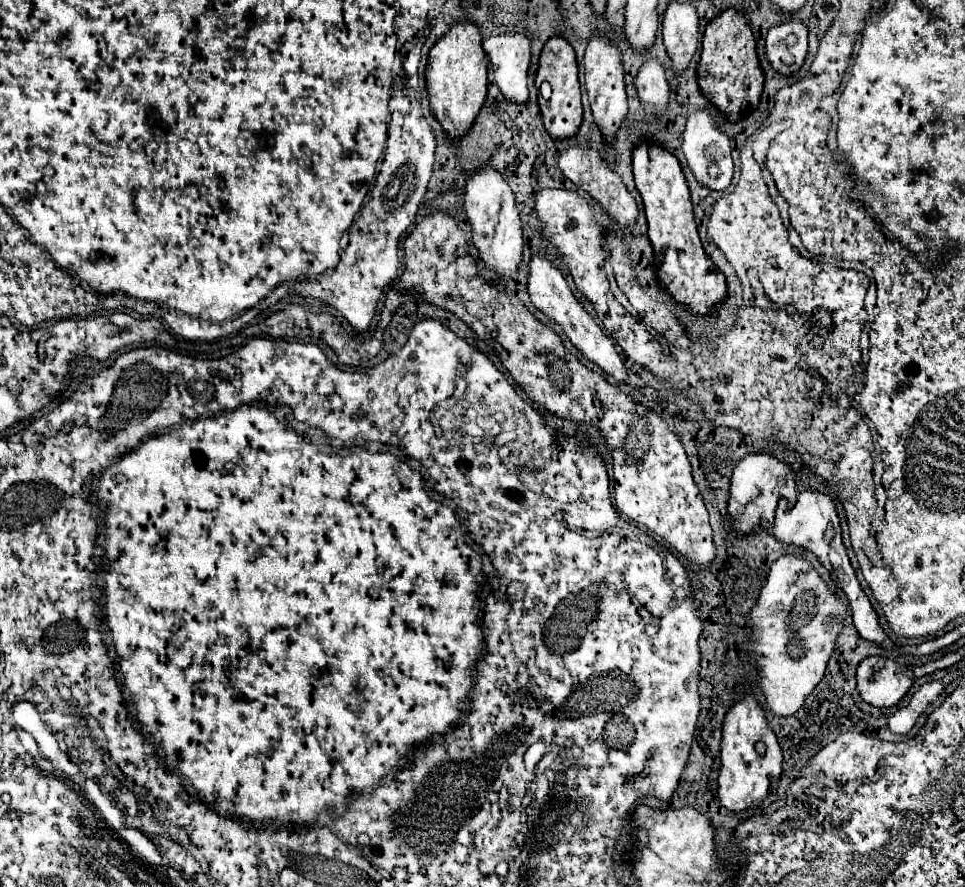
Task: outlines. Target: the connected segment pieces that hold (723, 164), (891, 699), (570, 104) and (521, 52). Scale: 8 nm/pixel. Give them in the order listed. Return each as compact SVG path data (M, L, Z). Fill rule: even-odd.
M693 109L687 117L687 125L683 131L683 153L697 181L709 189L723 191L733 177L733 161L731 161L731 141L719 129L717 121L705 109Z
M865 657L857 667L857 691L863 701L875 707L897 705L913 681L915 675L911 671L905 671L903 665L887 657Z
M553 35L543 51L541 51L541 59L539 59L539 69L537 69L537 77L535 83L537 87L543 81L551 83L553 95L549 101L539 99L539 107L541 107L541 115L543 115L543 123L545 129L555 137L555 139L563 139L563 137L573 137L581 125L583 119L583 109L581 109L581 89L579 89L579 75L577 75L577 61L575 61L575 51L569 45L569 41L565 37Z
M501 33L483 41L495 83L501 93L515 103L525 103L529 97L527 71L531 63L531 41L525 33Z

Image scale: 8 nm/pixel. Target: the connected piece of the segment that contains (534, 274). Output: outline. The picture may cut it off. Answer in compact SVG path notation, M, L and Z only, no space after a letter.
M533 253L531 261L529 261L529 295L531 295L531 301L537 309L541 309L549 319L557 321L565 333L569 335L571 343L593 363L597 363L603 371L607 371L609 375L615 377L615 381L625 381L627 379L627 369L611 341L609 335L605 335L605 331L597 325L597 321L585 311L583 303L573 295L573 291L569 289L567 281L565 281L565 275L563 271L551 263L545 255L541 253Z

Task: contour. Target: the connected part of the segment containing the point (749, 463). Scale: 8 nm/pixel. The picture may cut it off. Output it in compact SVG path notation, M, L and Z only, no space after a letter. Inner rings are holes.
M749 453L745 455L731 475L731 497L729 497L729 513L733 517L733 525L739 533L751 533L753 527L773 525L773 513L781 497L789 499L793 505L797 497L795 471L789 463L775 459L769 453Z

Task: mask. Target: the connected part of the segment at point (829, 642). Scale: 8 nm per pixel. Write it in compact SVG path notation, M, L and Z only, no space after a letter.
M791 553L771 565L767 583L749 615L749 623L755 627L753 639L740 653L755 656L758 676L763 675L761 689L775 715L793 715L821 681L835 641L845 627L847 605L847 599L821 579L805 557Z

